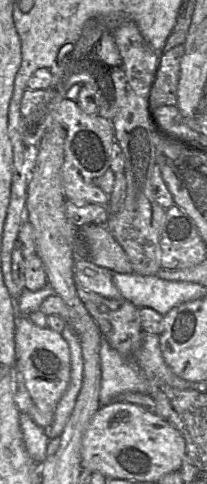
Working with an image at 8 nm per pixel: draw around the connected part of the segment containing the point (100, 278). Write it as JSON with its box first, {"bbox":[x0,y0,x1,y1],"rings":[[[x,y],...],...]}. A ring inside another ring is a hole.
{"bbox":[73,259,121,299],"rings":[[[76,259],[73,275],[76,287],[92,291],[107,299],[121,299],[121,293],[112,281],[112,271],[95,265],[88,259]]]}

